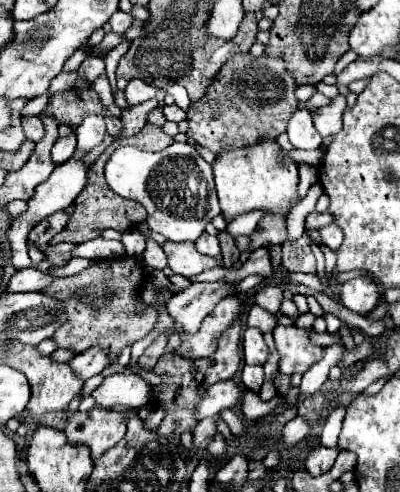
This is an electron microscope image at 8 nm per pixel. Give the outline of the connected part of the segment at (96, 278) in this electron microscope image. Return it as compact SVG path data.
M126 257L94 261L92 267L78 275L54 279L54 283L44 289L44 293L52 295L54 299L60 299L66 305L68 321L56 331L52 339L58 343L58 347L74 351L86 351L88 347L96 345L110 347L110 357L112 361L116 361L122 347L142 339L158 321L158 313L154 311L154 307L140 315L134 313L136 301L140 301L144 279L146 275L142 265Z

